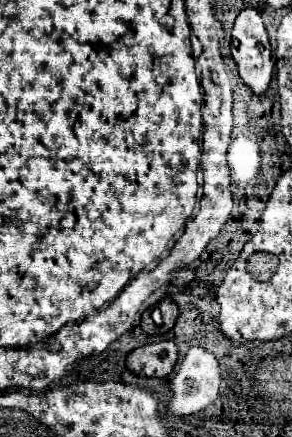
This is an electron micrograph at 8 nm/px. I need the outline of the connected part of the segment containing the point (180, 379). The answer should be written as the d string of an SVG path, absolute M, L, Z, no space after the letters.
M193 346L183 362L179 364L169 388L173 392L173 398L169 400L169 410L173 414L179 414L179 416L185 416L185 414L195 414L203 408L207 408L217 396L219 396L219 384L221 384L221 374L219 374L219 362L215 358L215 354L207 352L205 348L199 348L199 346Z

